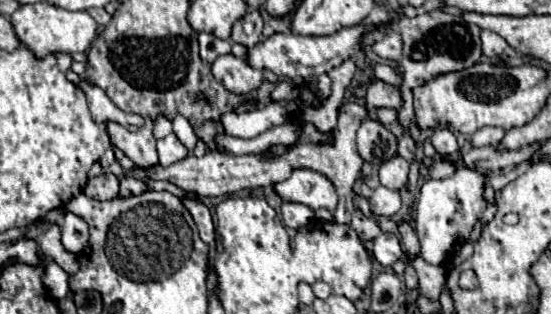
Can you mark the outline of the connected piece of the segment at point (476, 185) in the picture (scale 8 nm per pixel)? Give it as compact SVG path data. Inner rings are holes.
M457 168L455 176L445 180L427 180L421 186L415 214L415 232L421 242L421 256L435 266L449 264L453 256L461 250L461 246L469 240L473 224L481 218L485 210L483 200L483 182L485 176L481 172L469 168Z

